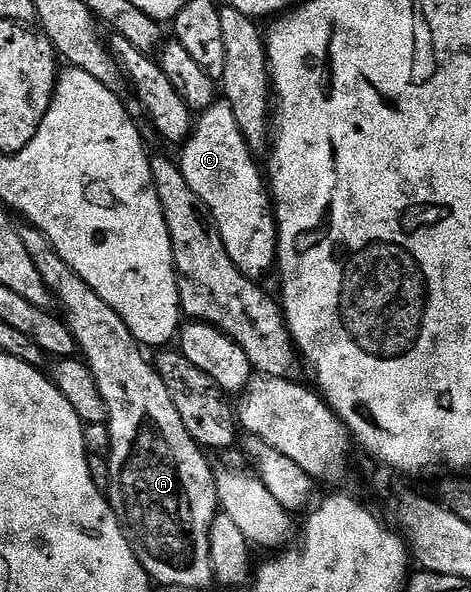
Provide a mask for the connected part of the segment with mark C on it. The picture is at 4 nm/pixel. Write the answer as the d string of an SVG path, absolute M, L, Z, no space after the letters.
M218 101L200 112L180 151L183 177L205 206L227 249L227 257L254 281L260 280L264 271L272 272L277 262L277 220L273 217L262 168L260 171L253 160L254 152L249 150L249 142L239 129L239 121L235 121L235 113L231 113L231 105Z

